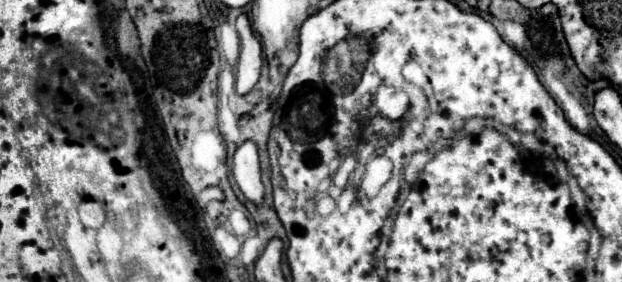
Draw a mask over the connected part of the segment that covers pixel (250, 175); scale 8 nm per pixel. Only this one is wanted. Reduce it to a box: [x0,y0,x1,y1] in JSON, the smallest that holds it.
[232,140,264,204]

